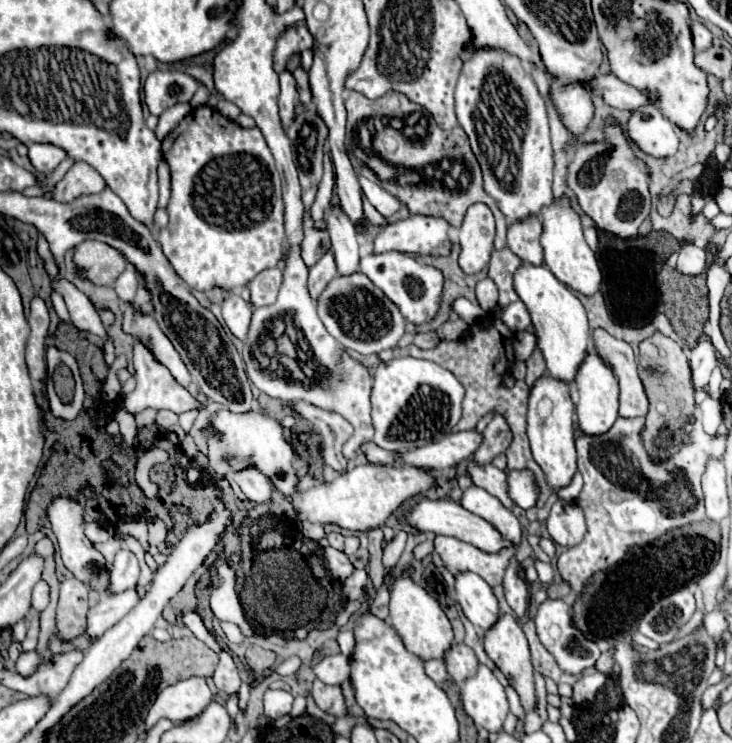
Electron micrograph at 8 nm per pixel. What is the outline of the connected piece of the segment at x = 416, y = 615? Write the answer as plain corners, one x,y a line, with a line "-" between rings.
412,571
402,573
400,577
396,577
392,581
392,589
390,589
390,625
396,629
396,633
400,635
404,647
420,657
422,661
430,661
430,659
444,659
444,655
450,651
452,647
452,627
450,621
446,617
446,613
440,609
440,603
428,595
420,585
412,583
410,579

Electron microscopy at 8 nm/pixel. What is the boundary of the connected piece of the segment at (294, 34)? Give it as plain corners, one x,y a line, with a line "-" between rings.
302,27
286,31
274,49
274,69
280,73
286,67
286,61
292,53
302,53

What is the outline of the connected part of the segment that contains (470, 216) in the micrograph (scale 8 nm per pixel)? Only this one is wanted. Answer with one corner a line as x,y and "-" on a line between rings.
474,203
468,207
464,223
460,227
460,267
464,273
478,273
488,265
494,249
496,223
486,203

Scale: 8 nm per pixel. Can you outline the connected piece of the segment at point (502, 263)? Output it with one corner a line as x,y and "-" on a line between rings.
500,249
492,253
490,267
488,267
488,277
494,279
500,291
500,305
508,305
512,301
518,301
520,297
514,291
514,273
522,265
520,257
516,257
510,249

